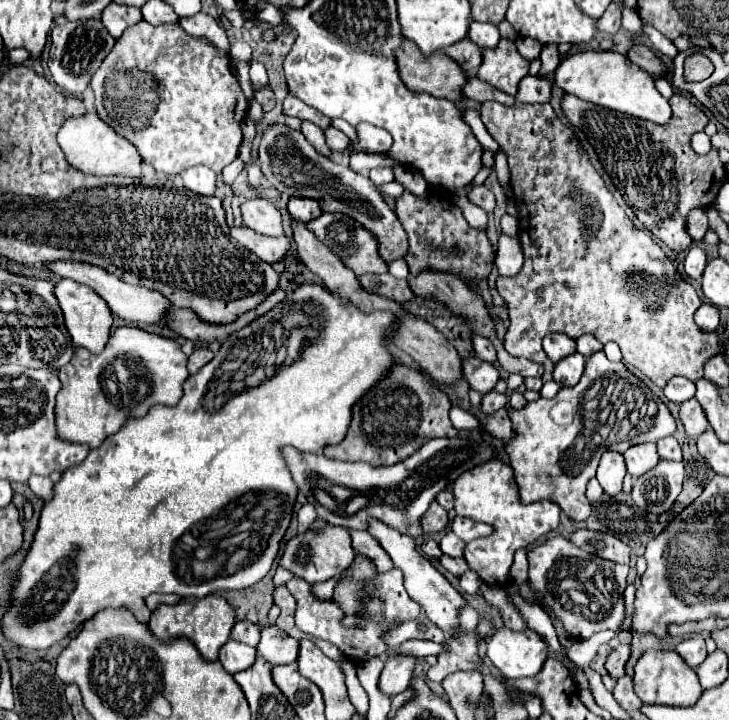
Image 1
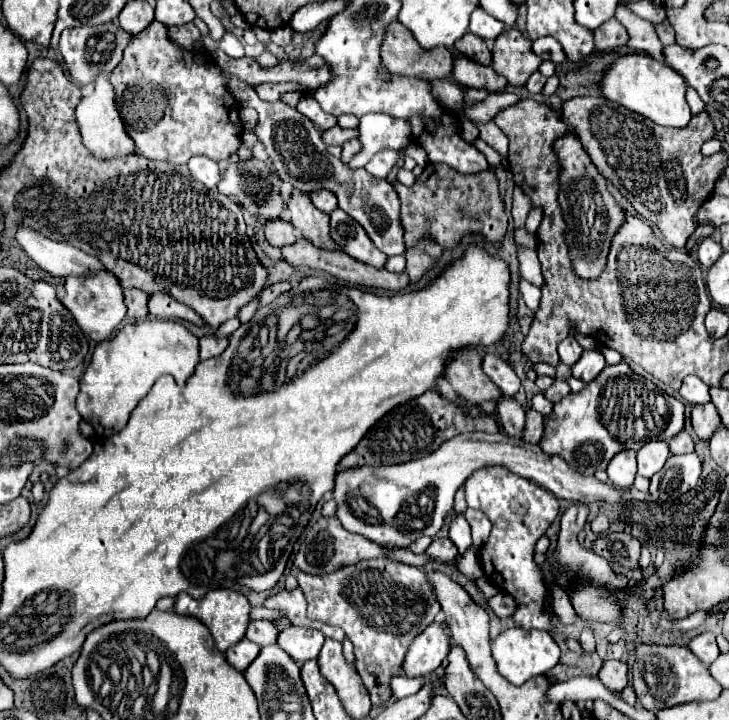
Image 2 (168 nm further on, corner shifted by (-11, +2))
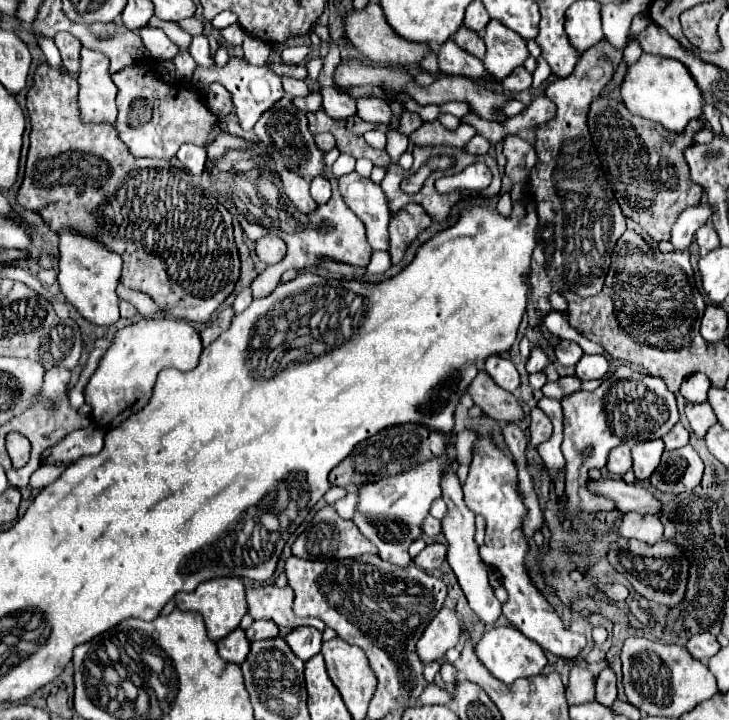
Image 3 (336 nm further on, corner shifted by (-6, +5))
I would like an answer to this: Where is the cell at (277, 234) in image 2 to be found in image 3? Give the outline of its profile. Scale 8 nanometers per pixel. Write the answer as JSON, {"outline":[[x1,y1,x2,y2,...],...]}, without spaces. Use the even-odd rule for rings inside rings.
{"outline":[[264,235,256,241,256,255,266,263,266,265,274,265,278,263,284,255,286,255,286,243,282,241,282,237,278,235]]}

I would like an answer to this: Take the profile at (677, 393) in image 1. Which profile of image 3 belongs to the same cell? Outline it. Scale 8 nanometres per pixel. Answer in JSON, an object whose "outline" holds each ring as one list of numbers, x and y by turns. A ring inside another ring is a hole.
{"outline":[[692,373,684,379,680,387,680,395,690,403,704,403,708,389,710,389,708,377,704,373]]}

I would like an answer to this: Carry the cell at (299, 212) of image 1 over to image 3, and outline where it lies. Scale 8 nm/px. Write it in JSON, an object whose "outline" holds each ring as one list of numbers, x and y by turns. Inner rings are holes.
{"outline":[[314,177,312,183,310,183,310,193,312,193,312,199,320,205,320,203,326,203,330,197,332,197,332,191,330,191,330,181,326,177]]}

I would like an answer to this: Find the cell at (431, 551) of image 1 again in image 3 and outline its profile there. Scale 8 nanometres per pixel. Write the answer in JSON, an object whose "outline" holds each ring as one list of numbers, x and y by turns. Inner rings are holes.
{"outline":[[434,541,426,545,424,551,414,559,414,565,424,571,432,571,432,569,438,569,444,559,446,559,446,545]]}

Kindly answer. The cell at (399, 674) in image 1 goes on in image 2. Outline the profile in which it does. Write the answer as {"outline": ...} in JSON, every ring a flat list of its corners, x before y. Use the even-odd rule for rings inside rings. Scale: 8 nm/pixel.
{"outline":[[433,622,423,630,423,634,419,634,413,640,407,652,407,660,403,662,405,676,409,678,429,676,433,670,441,666,449,650,451,650,451,638,447,628,439,622]]}

